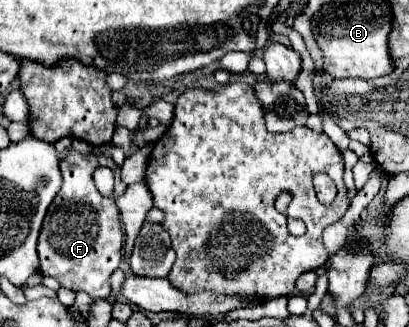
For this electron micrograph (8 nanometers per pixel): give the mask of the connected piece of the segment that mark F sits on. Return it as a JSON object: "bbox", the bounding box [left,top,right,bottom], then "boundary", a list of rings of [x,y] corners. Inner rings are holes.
{"bbox":[37,151,127,301],"boundary":[[[69,151],[59,167],[63,185],[43,219],[37,241],[41,273],[55,277],[65,289],[85,291],[95,301],[107,299],[111,293],[109,277],[119,267],[123,255],[123,227],[115,199],[125,193],[127,185],[119,179],[119,167],[107,155]],[[97,167],[109,167],[115,173],[115,187],[109,197],[103,197],[93,183],[93,171]]]}

